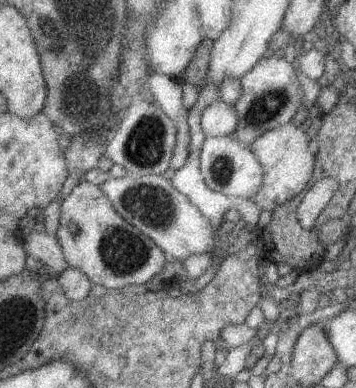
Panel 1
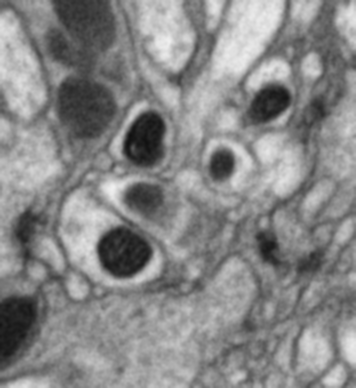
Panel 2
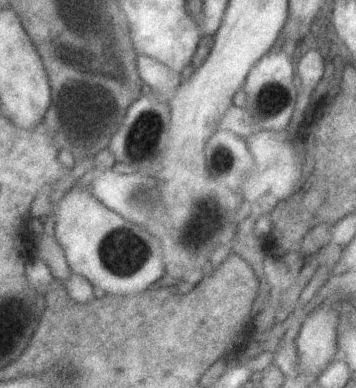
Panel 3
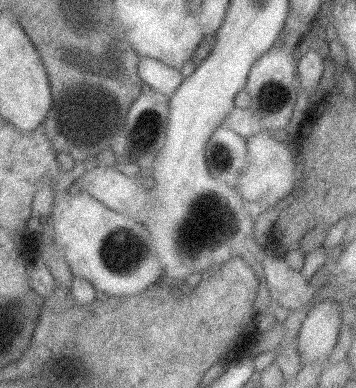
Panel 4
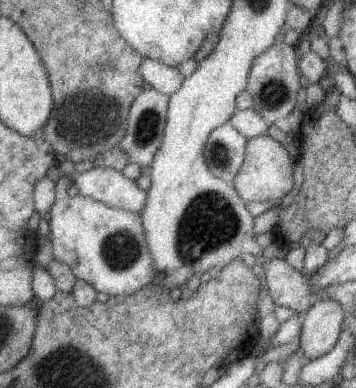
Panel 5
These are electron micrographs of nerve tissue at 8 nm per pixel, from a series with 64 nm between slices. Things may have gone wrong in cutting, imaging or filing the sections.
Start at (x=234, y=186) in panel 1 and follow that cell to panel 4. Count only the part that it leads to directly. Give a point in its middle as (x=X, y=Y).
(x=227, y=158)

